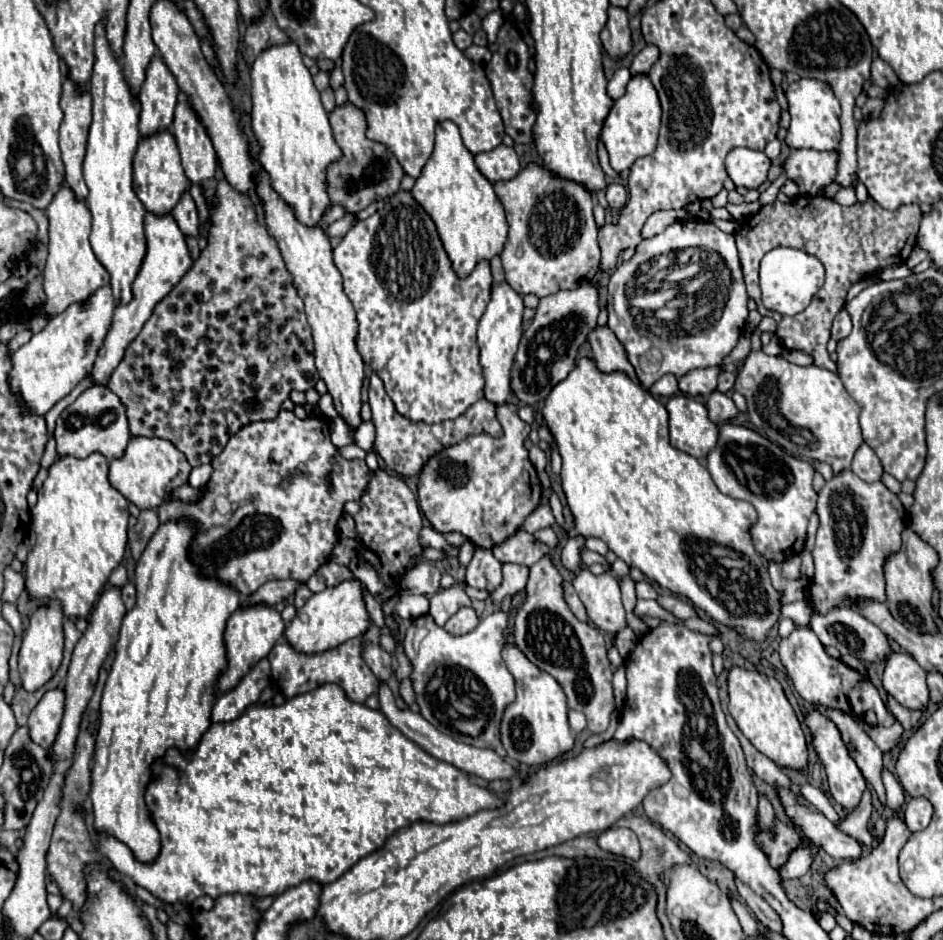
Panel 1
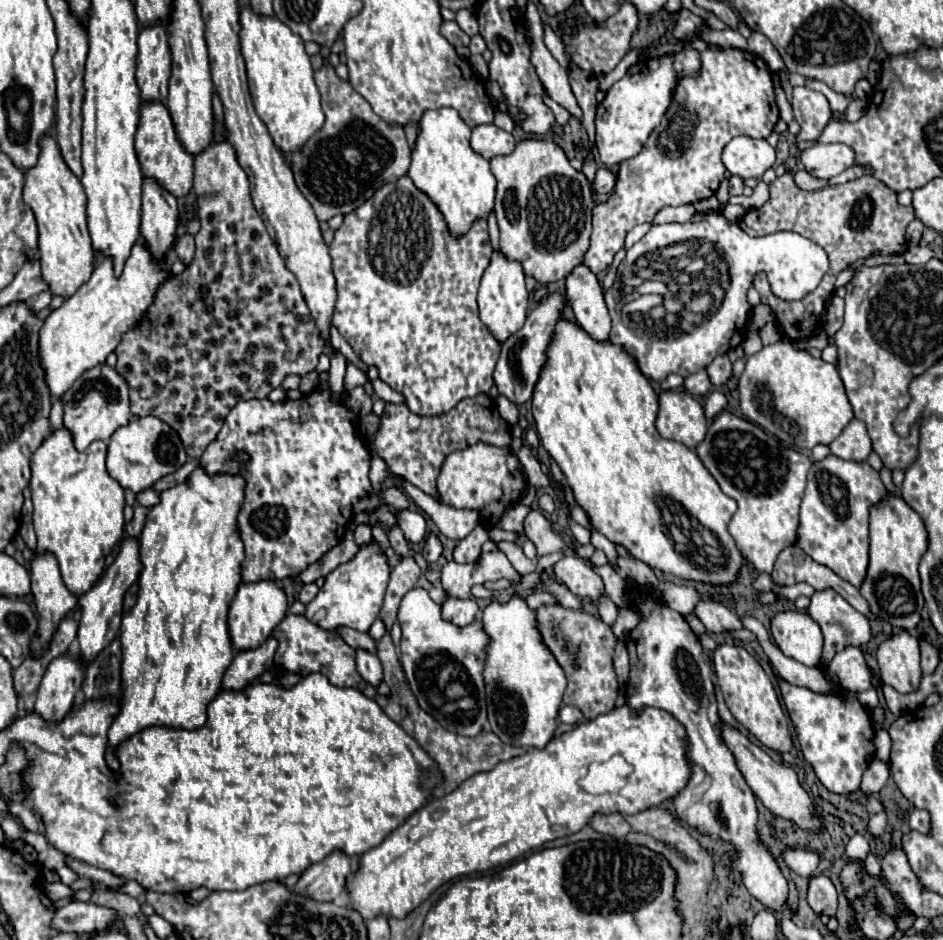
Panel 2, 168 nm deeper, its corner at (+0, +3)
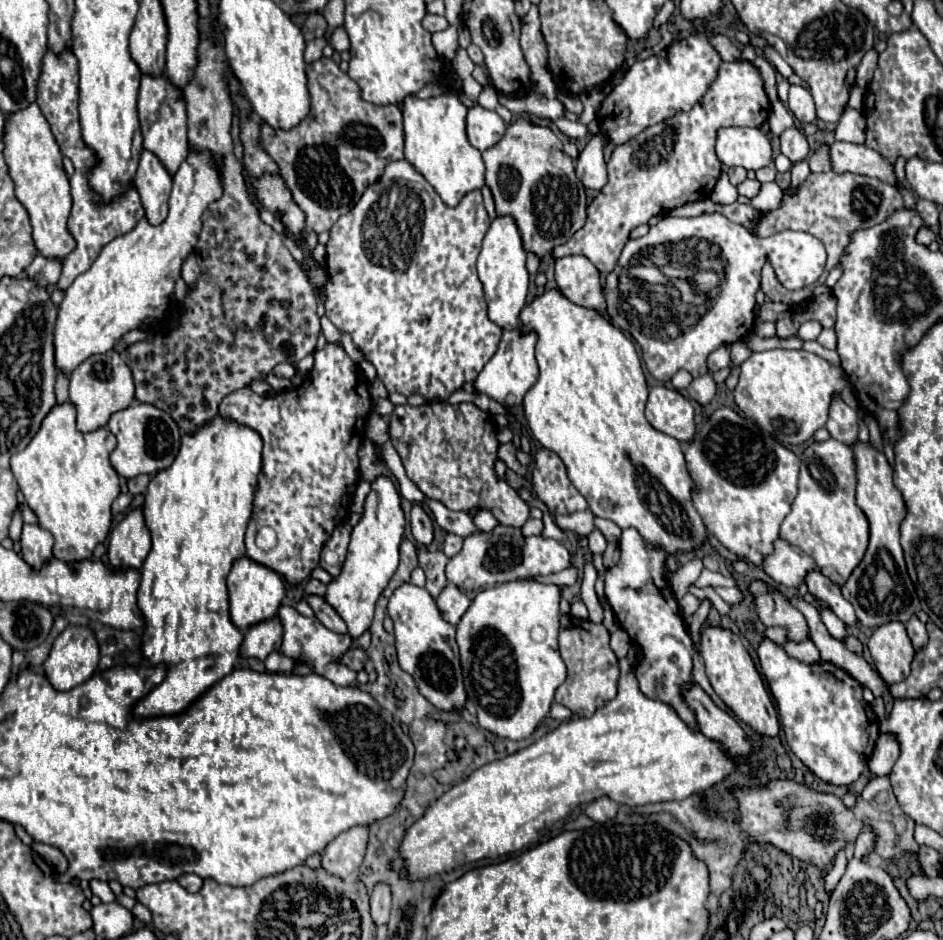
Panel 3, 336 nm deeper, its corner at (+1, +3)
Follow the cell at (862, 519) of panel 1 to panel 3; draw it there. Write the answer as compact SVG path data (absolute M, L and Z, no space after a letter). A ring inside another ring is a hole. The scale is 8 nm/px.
M833 438L813 442L801 456L799 494L779 530L783 540L811 556L817 570L839 586L845 584L849 574L861 562L869 542L869 522L863 510L855 504L855 484L851 448Z

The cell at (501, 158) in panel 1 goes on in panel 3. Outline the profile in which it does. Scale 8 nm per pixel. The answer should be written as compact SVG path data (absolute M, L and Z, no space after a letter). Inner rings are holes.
M479 104L469 108L467 114L467 138L477 150L487 150L495 146L505 134L507 124L499 118L497 112L485 110Z

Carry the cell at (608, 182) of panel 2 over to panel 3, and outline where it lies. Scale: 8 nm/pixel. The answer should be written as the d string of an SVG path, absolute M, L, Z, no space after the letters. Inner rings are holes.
M593 136L591 142L579 152L575 172L585 188L601 190L607 184L607 166L603 160L603 140L599 136Z

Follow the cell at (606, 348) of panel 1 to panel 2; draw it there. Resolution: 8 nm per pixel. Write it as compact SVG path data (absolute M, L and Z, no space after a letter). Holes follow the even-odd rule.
M576 266L566 278L566 296L576 314L578 324L598 342L608 342L610 314L604 304L600 282L588 266Z

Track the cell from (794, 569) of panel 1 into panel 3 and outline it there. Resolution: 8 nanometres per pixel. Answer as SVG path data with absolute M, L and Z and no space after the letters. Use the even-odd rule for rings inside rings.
M777 538L777 544L773 544L773 556L765 558L763 570L777 582L787 588L797 588L807 572L815 570L815 562L801 552L801 548Z

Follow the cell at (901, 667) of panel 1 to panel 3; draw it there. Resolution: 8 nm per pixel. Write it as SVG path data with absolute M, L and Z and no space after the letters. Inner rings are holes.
M889 622L875 628L867 646L877 672L887 684L901 682L909 676L915 648L901 622Z

